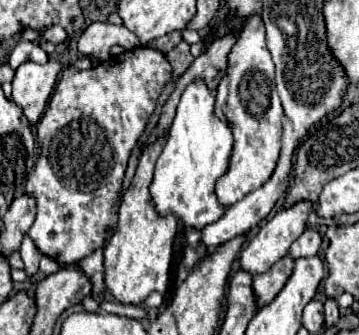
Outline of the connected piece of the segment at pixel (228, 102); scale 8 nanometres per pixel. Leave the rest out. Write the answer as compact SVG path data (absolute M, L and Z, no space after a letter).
M252 16L234 44L228 56L228 70L216 88L216 110L232 128L234 148L230 164L224 176L216 182L216 196L220 206L230 206L242 200L246 194L258 190L270 180L278 156L280 156L280 136L282 136L282 104L276 94L274 84L274 62L266 48L264 24L260 16Z

